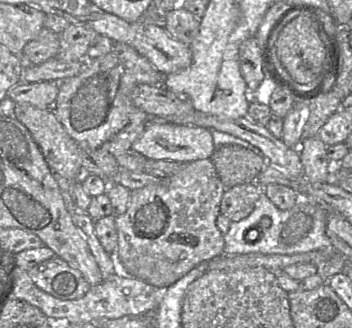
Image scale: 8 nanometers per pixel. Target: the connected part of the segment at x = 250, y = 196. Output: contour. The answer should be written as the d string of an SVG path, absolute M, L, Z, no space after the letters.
M255 181L226 189L221 199L220 213L232 222L240 221L254 210L255 203L263 192L263 187Z

